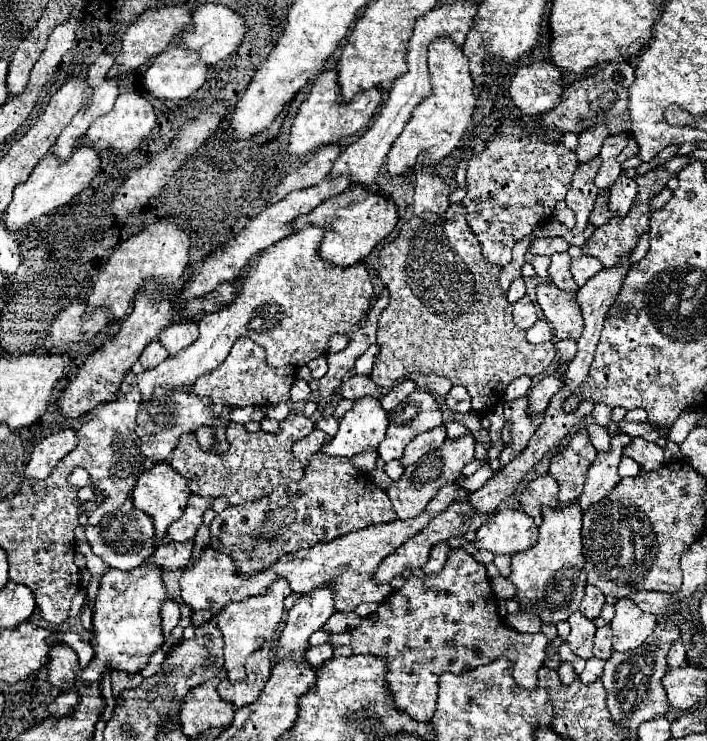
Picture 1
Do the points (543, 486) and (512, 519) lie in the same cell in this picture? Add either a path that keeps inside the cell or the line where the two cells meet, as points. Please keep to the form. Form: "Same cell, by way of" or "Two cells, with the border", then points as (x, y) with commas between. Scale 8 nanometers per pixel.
Two cells, with the border (520, 509), (523, 509), (523, 512), (525, 512), (525, 514), (531, 516), (531, 518), (533, 518), (533, 522), (538, 527)

